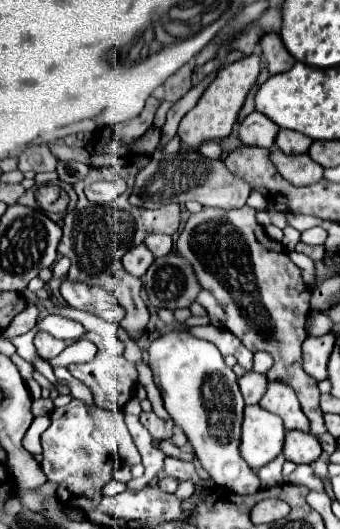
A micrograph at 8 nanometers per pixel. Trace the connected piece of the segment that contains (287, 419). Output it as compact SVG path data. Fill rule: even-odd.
M269 383L267 393L259 401L259 405L275 415L279 415L285 423L285 429L299 429L299 431L309 431L309 419L301 411L301 405L297 401L295 391L289 385L283 383Z

